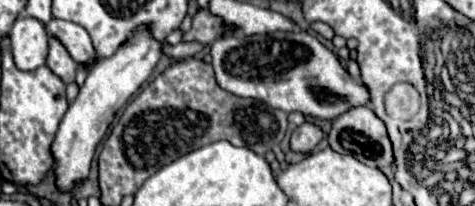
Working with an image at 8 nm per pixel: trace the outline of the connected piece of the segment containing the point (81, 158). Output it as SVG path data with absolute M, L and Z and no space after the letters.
M142 24L134 28L130 40L126 40L110 58L102 58L92 64L86 82L82 84L76 100L70 104L68 112L64 114L60 122L60 130L52 144L60 190L72 190L78 180L84 180L88 176L90 162L94 158L94 150L98 142L106 134L118 108L122 108L132 98L132 94L148 80L148 76L152 74L152 70L162 58L162 46L164 42L158 42L152 36L150 26Z

